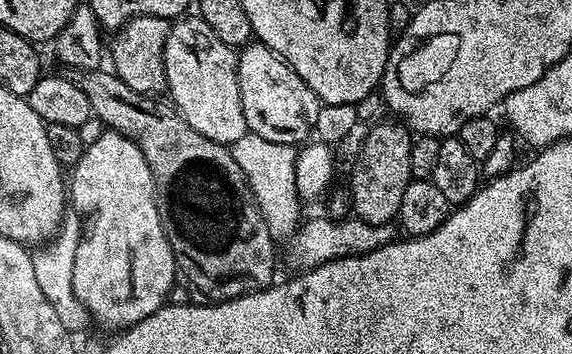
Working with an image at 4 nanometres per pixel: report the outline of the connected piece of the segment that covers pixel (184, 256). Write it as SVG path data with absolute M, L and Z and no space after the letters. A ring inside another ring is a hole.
M101 66L85 71L66 67L63 75L68 80L76 80L79 90L87 94L87 102L91 102L93 115L101 120L106 129L123 134L127 139L133 140L135 146L139 146L139 150L143 150L143 158L147 158L147 166L151 166L161 225L180 275L186 276L205 295L202 297L213 302L234 300L268 288L275 280L275 241L259 210L257 200L249 189L243 170L239 170L239 162L235 162L232 151L224 144L211 142L211 138L203 138L199 130L191 130L191 126L187 126L187 122L172 103L139 94L131 90L127 82L120 80L116 72L104 70Z

